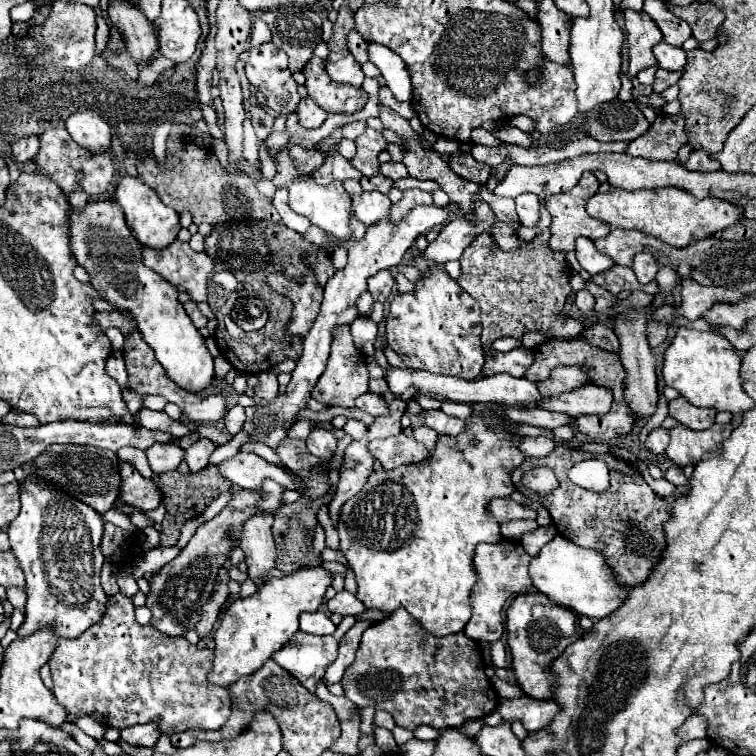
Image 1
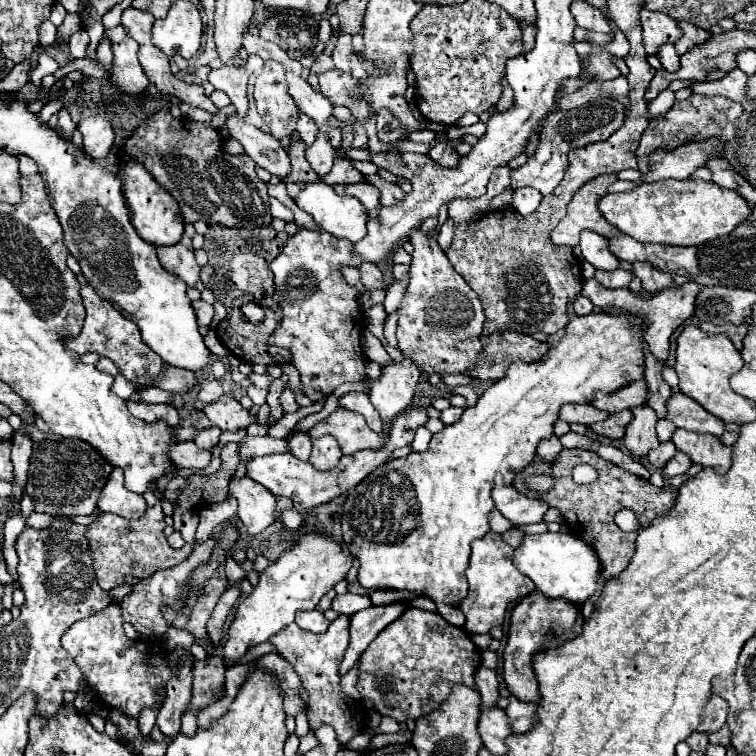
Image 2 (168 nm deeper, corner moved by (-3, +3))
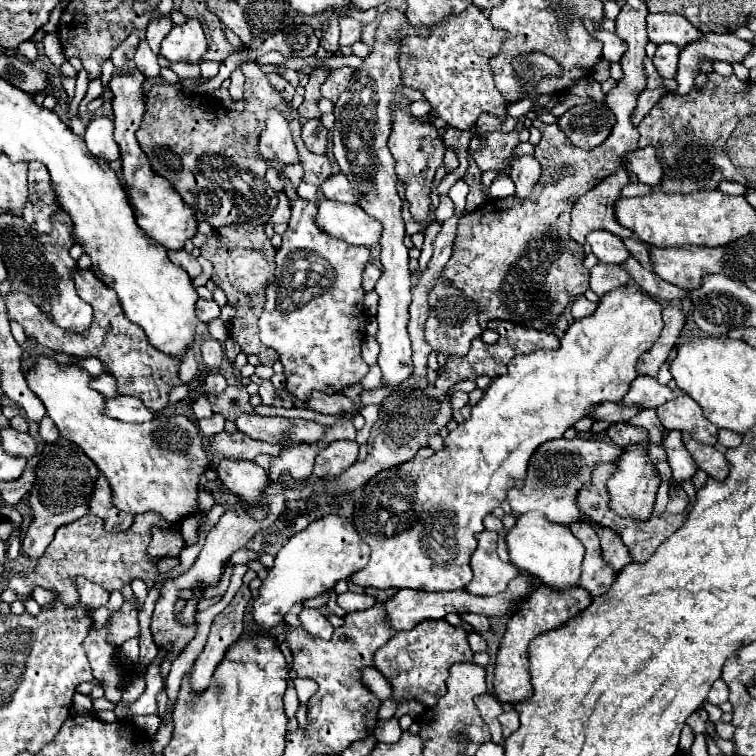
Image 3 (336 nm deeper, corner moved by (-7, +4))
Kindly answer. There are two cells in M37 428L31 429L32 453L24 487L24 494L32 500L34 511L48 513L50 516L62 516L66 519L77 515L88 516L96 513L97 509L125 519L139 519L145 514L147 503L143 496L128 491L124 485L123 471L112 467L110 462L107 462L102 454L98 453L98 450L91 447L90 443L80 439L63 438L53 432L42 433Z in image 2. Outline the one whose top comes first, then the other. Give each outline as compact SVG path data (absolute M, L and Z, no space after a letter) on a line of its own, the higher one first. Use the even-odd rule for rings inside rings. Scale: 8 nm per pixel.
M37 428L31 429L32 453L24 487L24 494L32 500L34 511L48 513L50 516L62 516L66 519L96 513L99 494L109 480L114 467L98 453L98 450L93 449L90 443L80 439L63 438L53 432L42 433Z
M113 468L109 480L99 494L97 509L125 519L139 519L145 514L147 503L143 496L127 490L123 471Z

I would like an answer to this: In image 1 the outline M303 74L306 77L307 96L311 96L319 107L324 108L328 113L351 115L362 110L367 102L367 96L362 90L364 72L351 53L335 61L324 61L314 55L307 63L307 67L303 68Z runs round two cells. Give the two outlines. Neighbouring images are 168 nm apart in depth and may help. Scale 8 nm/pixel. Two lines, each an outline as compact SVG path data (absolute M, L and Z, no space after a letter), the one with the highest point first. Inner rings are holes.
M351 53L335 61L325 61L325 69L330 79L334 80L334 82L346 83L352 87L362 89L365 78L364 72Z
M314 55L303 68L308 95L328 113L354 114L362 110L367 96L362 89L331 80L325 69L325 61Z

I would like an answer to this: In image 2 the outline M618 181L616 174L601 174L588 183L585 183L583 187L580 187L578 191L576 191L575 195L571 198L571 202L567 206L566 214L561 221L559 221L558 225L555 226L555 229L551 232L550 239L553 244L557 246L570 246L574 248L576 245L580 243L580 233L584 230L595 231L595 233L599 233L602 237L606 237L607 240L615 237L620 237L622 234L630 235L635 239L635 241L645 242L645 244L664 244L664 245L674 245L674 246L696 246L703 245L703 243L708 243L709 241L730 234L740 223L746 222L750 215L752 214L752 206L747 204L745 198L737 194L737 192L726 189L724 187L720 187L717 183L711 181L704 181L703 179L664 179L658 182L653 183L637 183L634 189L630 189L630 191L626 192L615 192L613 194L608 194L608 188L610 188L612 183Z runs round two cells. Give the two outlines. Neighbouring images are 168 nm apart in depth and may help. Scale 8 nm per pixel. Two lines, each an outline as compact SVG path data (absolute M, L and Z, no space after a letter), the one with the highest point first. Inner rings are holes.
M601 174L576 191L567 206L565 217L551 232L553 244L574 248L580 243L580 233L584 230L595 231L607 240L622 235L598 209L600 199L608 194L608 188L615 181L618 181L616 174Z
M664 179L637 183L626 192L605 194L598 204L600 213L624 235L645 244L674 246L703 245L730 234L752 214L752 206L737 192L703 179Z

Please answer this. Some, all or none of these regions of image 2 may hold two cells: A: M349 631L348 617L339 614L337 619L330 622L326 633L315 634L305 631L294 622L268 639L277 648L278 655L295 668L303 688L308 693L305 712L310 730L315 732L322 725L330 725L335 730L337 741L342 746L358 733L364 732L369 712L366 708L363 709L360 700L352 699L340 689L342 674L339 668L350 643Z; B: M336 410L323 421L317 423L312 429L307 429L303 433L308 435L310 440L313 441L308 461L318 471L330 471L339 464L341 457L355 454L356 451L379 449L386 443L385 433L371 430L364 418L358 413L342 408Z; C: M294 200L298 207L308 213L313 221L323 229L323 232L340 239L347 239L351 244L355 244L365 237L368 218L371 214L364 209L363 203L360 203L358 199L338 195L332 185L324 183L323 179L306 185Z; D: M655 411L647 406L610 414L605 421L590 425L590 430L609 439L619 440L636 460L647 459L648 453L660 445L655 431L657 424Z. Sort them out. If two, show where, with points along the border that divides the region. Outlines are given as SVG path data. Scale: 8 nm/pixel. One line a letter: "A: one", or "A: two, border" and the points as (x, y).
A: one
B: two, border (313, 441), (323, 435), (330, 435), (344, 455)
C: one
D: two, border (631, 410), (631, 420), (626, 425), (621, 440)

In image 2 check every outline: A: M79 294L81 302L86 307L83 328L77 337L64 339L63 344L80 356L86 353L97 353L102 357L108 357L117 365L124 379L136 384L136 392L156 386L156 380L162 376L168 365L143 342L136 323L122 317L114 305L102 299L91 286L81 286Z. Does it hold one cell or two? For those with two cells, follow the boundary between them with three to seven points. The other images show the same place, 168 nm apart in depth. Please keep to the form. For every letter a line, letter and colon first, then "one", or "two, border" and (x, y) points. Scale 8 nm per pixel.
A: one

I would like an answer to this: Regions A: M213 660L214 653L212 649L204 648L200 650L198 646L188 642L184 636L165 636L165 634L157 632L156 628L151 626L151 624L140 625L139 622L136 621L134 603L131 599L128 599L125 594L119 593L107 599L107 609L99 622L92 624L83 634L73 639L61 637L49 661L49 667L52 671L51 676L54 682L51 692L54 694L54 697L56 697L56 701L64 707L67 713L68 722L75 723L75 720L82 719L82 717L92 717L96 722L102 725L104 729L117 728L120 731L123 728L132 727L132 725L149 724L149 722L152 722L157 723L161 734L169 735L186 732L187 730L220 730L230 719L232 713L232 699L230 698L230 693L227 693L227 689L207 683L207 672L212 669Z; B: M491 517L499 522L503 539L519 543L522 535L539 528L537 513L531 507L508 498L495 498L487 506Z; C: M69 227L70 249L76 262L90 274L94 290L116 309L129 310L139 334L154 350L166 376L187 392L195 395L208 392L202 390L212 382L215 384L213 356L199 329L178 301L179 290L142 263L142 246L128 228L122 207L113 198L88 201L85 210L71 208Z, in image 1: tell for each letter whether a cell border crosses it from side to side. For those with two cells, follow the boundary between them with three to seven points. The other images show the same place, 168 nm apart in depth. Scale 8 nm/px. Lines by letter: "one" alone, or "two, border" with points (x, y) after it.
A: one
B: two, border (534, 519), (512, 519), (510, 521), (503, 521), (500, 524)
C: one

